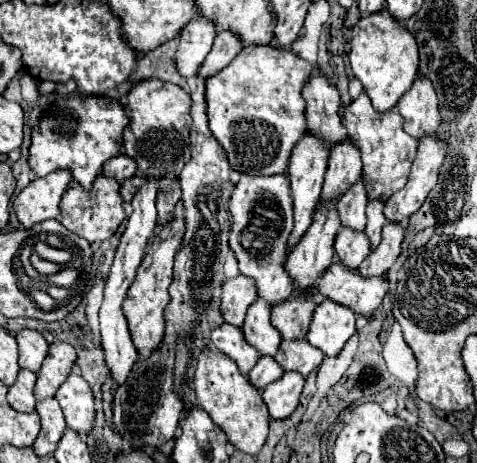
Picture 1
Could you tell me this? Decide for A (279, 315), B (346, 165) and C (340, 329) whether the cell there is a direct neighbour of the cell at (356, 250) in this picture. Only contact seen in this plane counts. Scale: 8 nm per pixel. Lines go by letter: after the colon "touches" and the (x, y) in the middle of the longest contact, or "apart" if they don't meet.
A: apart
B: apart
C: apart

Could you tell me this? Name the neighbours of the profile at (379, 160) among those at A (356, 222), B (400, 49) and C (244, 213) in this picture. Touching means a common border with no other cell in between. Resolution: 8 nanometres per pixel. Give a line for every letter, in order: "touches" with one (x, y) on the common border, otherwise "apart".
A: touches (365, 188)
B: touches (373, 105)
C: apart

